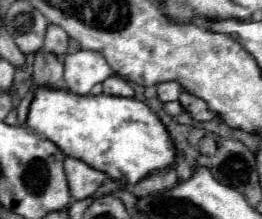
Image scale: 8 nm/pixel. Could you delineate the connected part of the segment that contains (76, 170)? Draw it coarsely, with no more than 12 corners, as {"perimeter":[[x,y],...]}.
{"perimeter":[[66,158],[70,196],[94,194],[108,178],[76,158]]}

